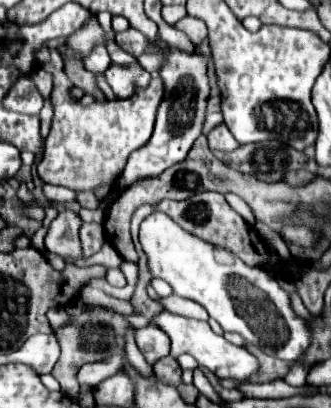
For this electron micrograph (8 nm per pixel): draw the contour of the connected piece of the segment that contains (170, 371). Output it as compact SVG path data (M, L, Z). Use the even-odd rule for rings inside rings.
M170 355L160 359L152 369L154 369L156 379L160 379L162 383L168 383L172 387L178 387L182 383L182 369L176 363L176 359L172 359Z

